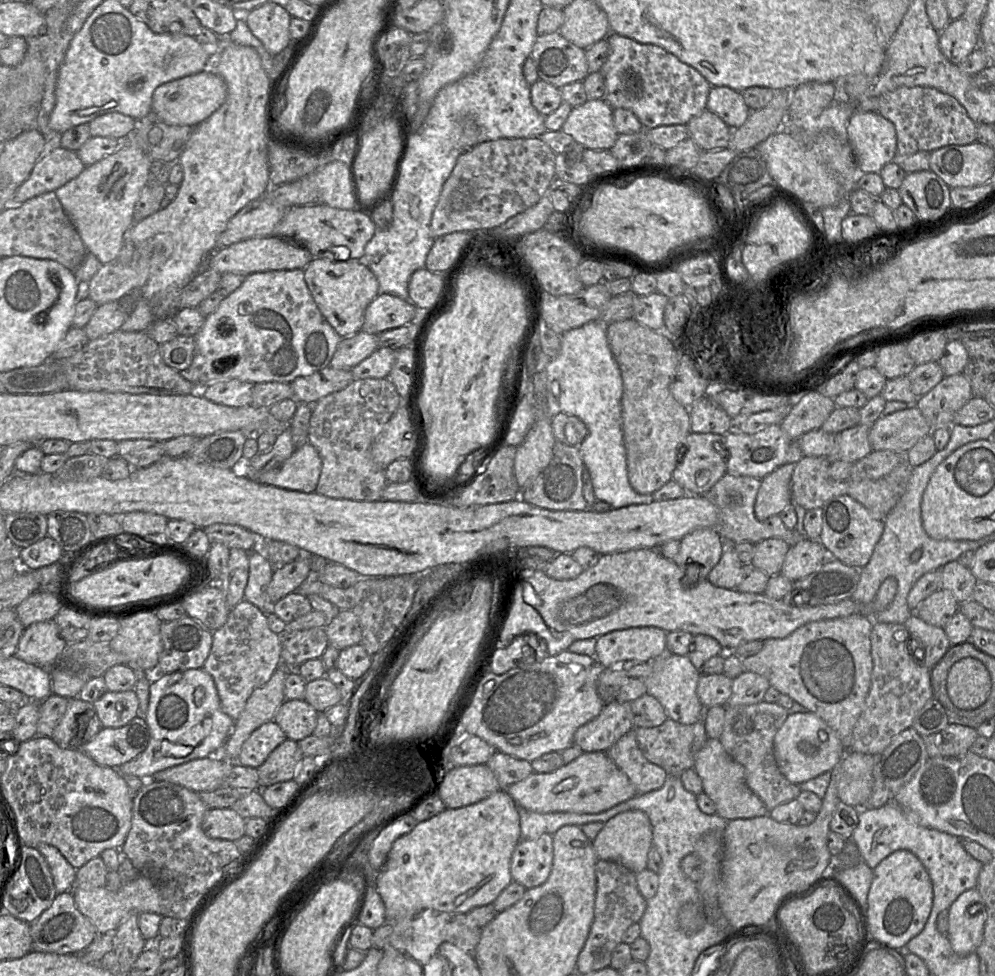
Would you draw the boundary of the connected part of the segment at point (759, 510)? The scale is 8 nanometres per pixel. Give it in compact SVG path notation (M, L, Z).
M784 463L761 479L754 505L758 520L779 515L791 502L791 477L795 463Z

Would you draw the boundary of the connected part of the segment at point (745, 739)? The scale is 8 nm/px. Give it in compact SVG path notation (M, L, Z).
M763 700L750 705L725 706L720 743L727 754L744 767L747 786L760 798L768 812L782 803L797 799L801 792L798 785L789 782L779 771L773 753L774 736L789 713L777 702L768 703Z

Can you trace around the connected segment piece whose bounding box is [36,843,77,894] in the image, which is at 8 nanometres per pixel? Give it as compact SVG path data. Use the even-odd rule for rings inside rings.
M38 843L36 849L43 855L49 866L57 894L72 890L75 887L76 871L54 846Z

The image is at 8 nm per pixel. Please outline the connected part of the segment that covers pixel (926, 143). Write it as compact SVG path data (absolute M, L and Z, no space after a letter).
M900 87L894 91L886 92L879 97L877 113L895 126L898 156L909 156L918 151L932 152L947 145L967 145L977 139L976 123L970 119L965 108L954 97L934 88Z

